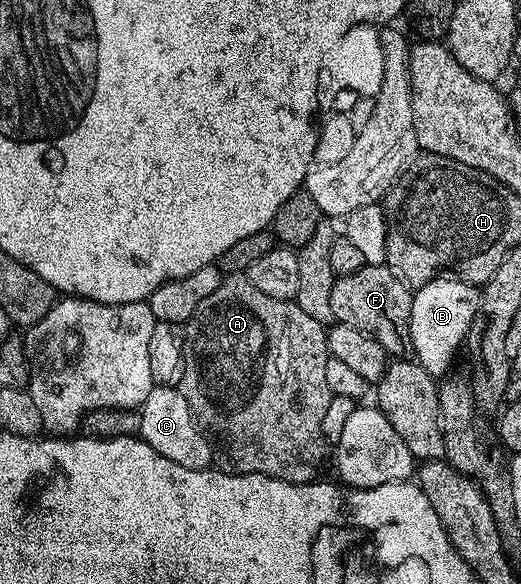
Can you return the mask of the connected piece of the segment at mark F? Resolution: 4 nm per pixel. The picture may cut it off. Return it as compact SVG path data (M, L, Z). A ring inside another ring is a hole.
M385 263L379 266L365 264L353 274L338 276L331 291L334 320L372 336L383 345L386 354L393 357L413 355L413 342L409 332L412 304L413 291L397 271Z

